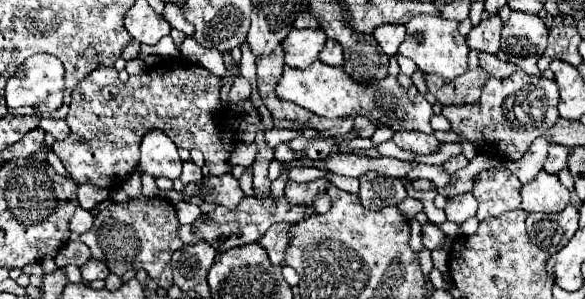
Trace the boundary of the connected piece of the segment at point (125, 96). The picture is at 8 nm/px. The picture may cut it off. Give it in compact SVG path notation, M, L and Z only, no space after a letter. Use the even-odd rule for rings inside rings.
M172 59L172 61L160 61L156 67L146 71L144 75L130 77L126 83L122 83L118 77L118 71L114 67L100 65L92 73L88 73L78 87L72 91L72 103L66 115L66 123L70 127L70 137L64 141L56 141L52 145L54 153L64 163L66 171L76 183L92 181L94 185L102 189L110 189L118 185L126 175L130 175L136 169L140 159L140 141L142 137L152 129L162 129L166 135L182 149L200 149L204 153L204 159L208 163L208 169L212 175L230 173L232 165L228 165L228 153L222 147L220 141L220 119L212 115L212 109L220 103L220 87L224 81L214 77L208 69L190 63L186 59Z

